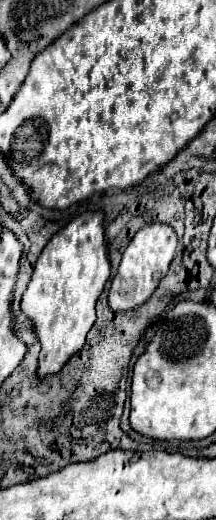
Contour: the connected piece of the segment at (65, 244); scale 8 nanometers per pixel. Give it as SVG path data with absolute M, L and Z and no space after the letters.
M85 212L85 214L77 216L63 230L59 230L49 240L49 244L43 248L43 252L35 264L35 272L29 282L29 288L21 300L21 310L33 320L35 334L41 342L39 368L37 368L37 376L41 380L45 376L61 372L63 366L69 362L69 358L75 356L83 348L87 332L95 324L97 298L103 292L109 276L111 276L111 264L109 264L107 246L105 246L105 234L103 234L103 212Z

